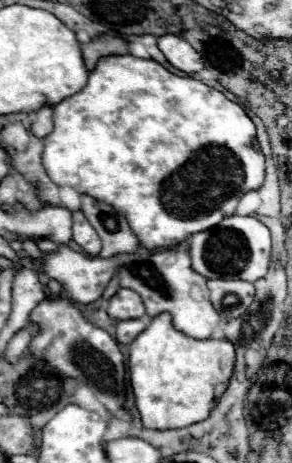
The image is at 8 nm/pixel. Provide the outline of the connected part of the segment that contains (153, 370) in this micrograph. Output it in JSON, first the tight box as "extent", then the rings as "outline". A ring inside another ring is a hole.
{"extent":[129,314,235,430],"outline":[[[159,314],[129,346],[129,380],[141,422],[151,430],[171,430],[201,422],[227,390],[235,346],[229,340],[195,340],[177,332],[169,314]]]}

